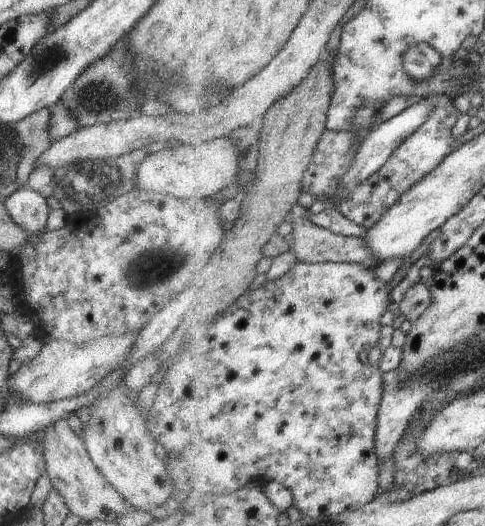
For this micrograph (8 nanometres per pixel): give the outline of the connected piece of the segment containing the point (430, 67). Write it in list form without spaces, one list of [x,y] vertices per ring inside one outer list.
[[[428,43],[411,46],[405,56],[405,71],[415,84],[430,82],[442,62],[442,55]]]

